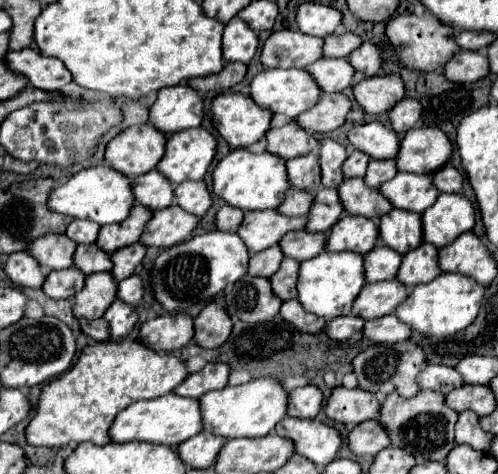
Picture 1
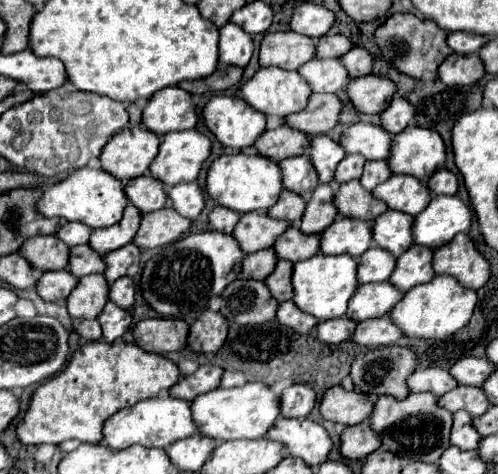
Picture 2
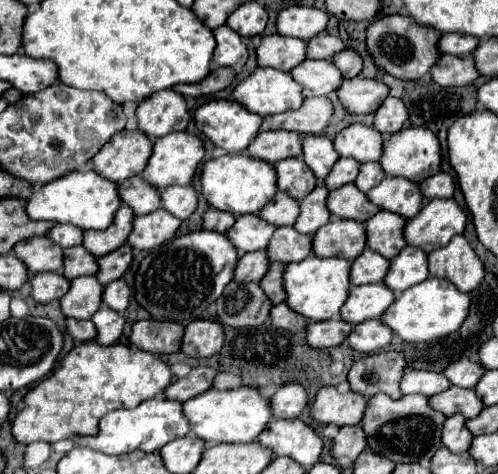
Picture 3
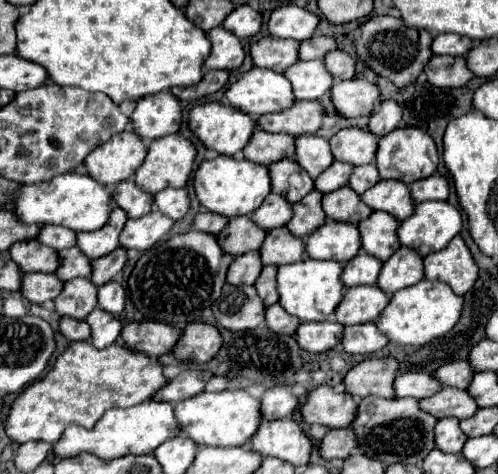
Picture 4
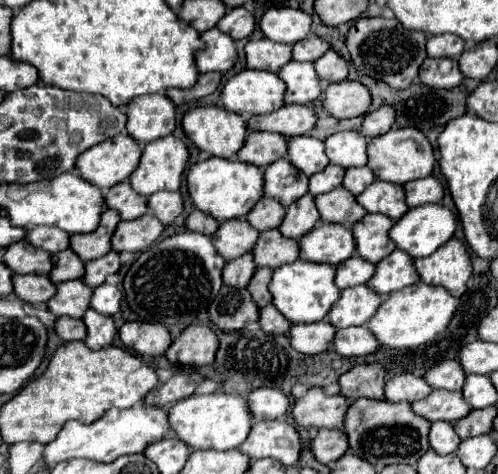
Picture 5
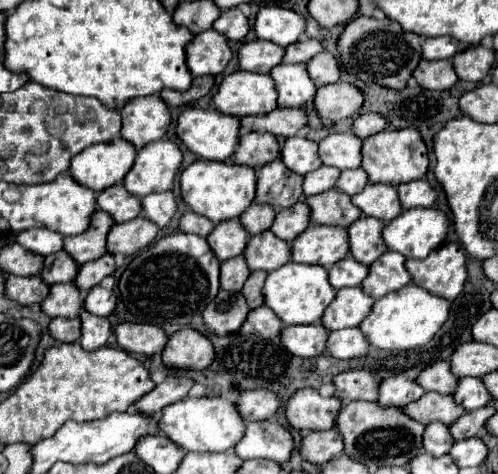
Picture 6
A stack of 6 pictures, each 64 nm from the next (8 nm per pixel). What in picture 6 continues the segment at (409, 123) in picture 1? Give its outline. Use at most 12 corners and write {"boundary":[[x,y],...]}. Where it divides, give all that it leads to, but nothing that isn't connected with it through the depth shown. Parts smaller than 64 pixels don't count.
{"boundary":[[362,114],[352,132],[360,138],[386,128],[384,116]]}

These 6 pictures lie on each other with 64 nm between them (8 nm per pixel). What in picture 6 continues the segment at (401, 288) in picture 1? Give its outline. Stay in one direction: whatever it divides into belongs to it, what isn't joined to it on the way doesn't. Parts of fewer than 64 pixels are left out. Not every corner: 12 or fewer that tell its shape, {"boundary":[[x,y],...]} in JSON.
{"boundary":[[360,286],[340,288],[326,308],[328,330],[358,326],[376,300]]}

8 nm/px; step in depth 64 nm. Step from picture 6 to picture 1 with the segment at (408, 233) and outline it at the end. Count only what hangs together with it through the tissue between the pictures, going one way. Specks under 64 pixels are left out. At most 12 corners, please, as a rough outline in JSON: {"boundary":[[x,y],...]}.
{"boundary":[[440,194],[422,214],[424,242],[442,248],[474,228],[474,204]]}

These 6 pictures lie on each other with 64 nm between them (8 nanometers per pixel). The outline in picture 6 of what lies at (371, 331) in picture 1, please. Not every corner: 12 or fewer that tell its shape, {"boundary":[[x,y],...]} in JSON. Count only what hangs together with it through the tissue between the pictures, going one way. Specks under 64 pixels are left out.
{"boundary":[[360,328],[330,332],[334,358],[360,358],[370,344]]}

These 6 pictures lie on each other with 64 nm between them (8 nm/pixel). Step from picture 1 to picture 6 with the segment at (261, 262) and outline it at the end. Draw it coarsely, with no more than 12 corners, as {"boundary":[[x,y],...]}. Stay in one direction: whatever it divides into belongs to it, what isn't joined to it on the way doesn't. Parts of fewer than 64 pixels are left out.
{"boundary":[[244,256],[220,266],[220,284],[230,292],[240,290],[248,276]]}

